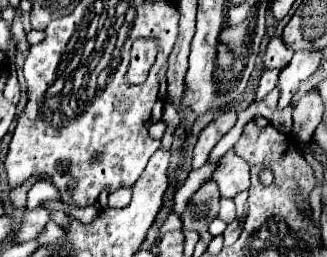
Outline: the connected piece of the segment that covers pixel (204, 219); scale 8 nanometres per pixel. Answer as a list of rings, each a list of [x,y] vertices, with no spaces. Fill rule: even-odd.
[[[206,181],[198,193],[190,199],[190,205],[182,217],[184,229],[192,229],[198,233],[206,233],[208,225],[214,217],[218,217],[218,187],[214,181]]]

